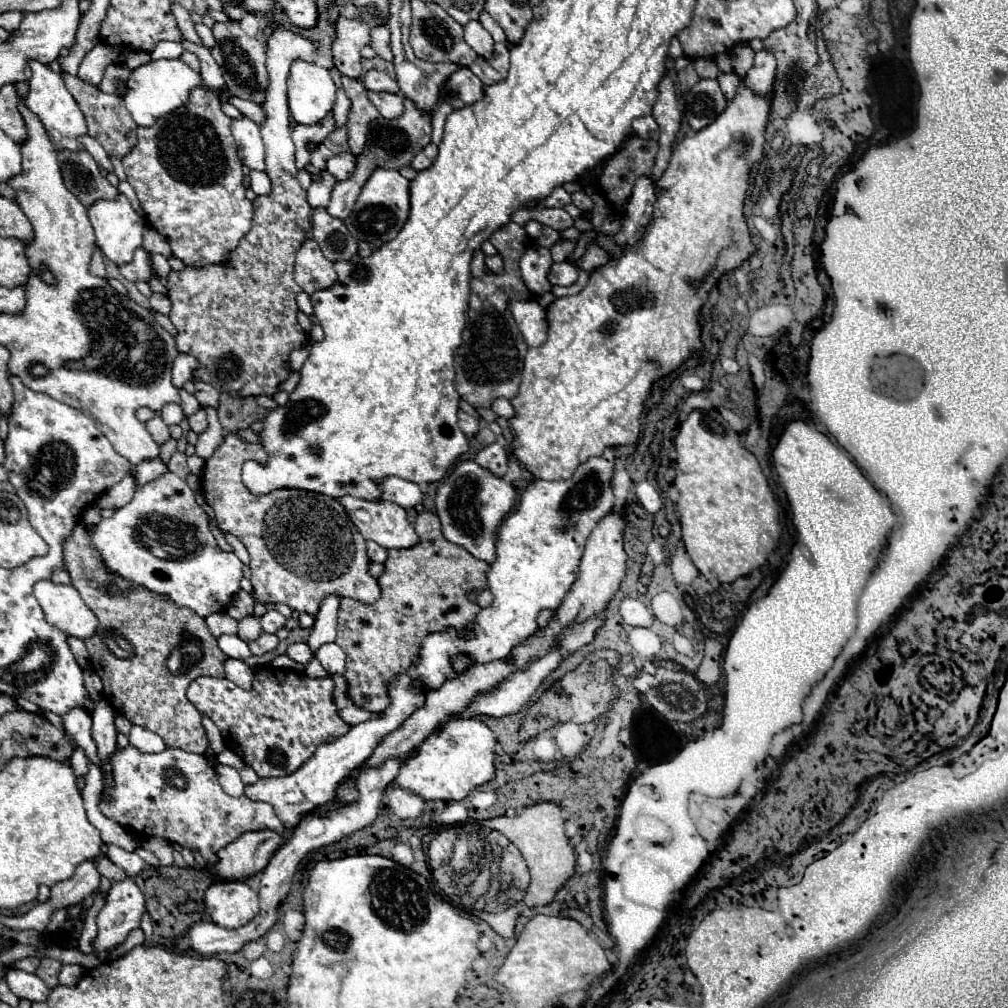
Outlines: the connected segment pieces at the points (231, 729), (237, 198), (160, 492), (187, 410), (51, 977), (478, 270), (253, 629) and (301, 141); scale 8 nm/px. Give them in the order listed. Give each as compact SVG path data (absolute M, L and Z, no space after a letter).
M265 668L255 674L253 690L241 690L227 678L201 676L191 682L187 700L217 724L225 746L263 778L295 772L321 744L335 742L351 730L337 714L333 688L331 676L311 678L305 672Z
M199 86L191 90L187 104L161 116L149 128L137 128L137 144L121 158L127 182L137 192L147 224L165 236L173 256L191 268L223 262L227 252L231 252L231 248L235 248L235 244L239 244L239 240L251 228L253 204L245 196L243 164L237 156L229 124L231 118L223 114L219 94Z
M165 472L163 476L137 488L129 504L117 508L111 518L103 518L93 528L91 544L101 552L103 562L119 576L143 584L153 592L169 594L171 600L195 610L203 618L213 612L225 612L225 606L239 590L239 580L243 578L243 562L233 552L223 552L217 546L207 526L207 514L195 502L195 492L173 472Z
M179 390L179 394L181 394L179 406L183 408L183 414L185 414L185 416L191 416L193 412L197 412L197 410L201 408L199 402L197 402L197 398L195 398L193 394L189 394L189 392L185 392L185 390Z
M41 958L41 964L39 964L39 968L35 970L35 976L39 976L49 988L55 988L55 986L57 986L59 968L61 968L61 962L59 962L59 960Z
M476 250L471 263L471 274L475 277L483 276L486 273L485 254L480 250Z
M255 604L253 612L239 622L239 632L237 632L237 636L239 636L241 640L245 640L245 642L259 638L259 634L261 634L261 616L263 616L265 612L267 612L267 608L265 608L263 604Z
M329 112L315 126L291 126L291 138L295 142L295 150L297 150L295 156L297 156L297 166L299 168L305 168L309 164L309 150L307 150L307 146L311 142L321 142L333 130L335 130L333 112Z

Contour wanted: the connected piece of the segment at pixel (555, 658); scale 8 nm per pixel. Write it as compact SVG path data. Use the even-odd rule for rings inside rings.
M555 648L545 658L531 662L525 670L519 670L511 674L499 688L491 690L489 694L477 696L469 708L455 716L505 716L511 712L517 712L539 688L539 684L547 678L549 672L553 672L561 662L561 652Z

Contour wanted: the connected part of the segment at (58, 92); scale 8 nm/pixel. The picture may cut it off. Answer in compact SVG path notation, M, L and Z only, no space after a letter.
M31 60L29 66L33 70L33 76L29 80L27 108L41 118L41 122L45 124L45 130L47 130L47 134L49 134L49 138L57 150L81 150L77 138L87 132L85 118L83 118L81 108L75 104L73 96L65 88L61 74L53 72L47 64L41 64L39 60Z

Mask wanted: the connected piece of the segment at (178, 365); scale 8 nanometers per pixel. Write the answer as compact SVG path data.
M179 354L179 356L175 358L175 362L173 362L173 376L171 376L173 386L183 388L183 384L191 378L191 372L193 372L195 368L197 368L197 364L195 364L195 358L193 358L193 356L183 356L183 354Z

